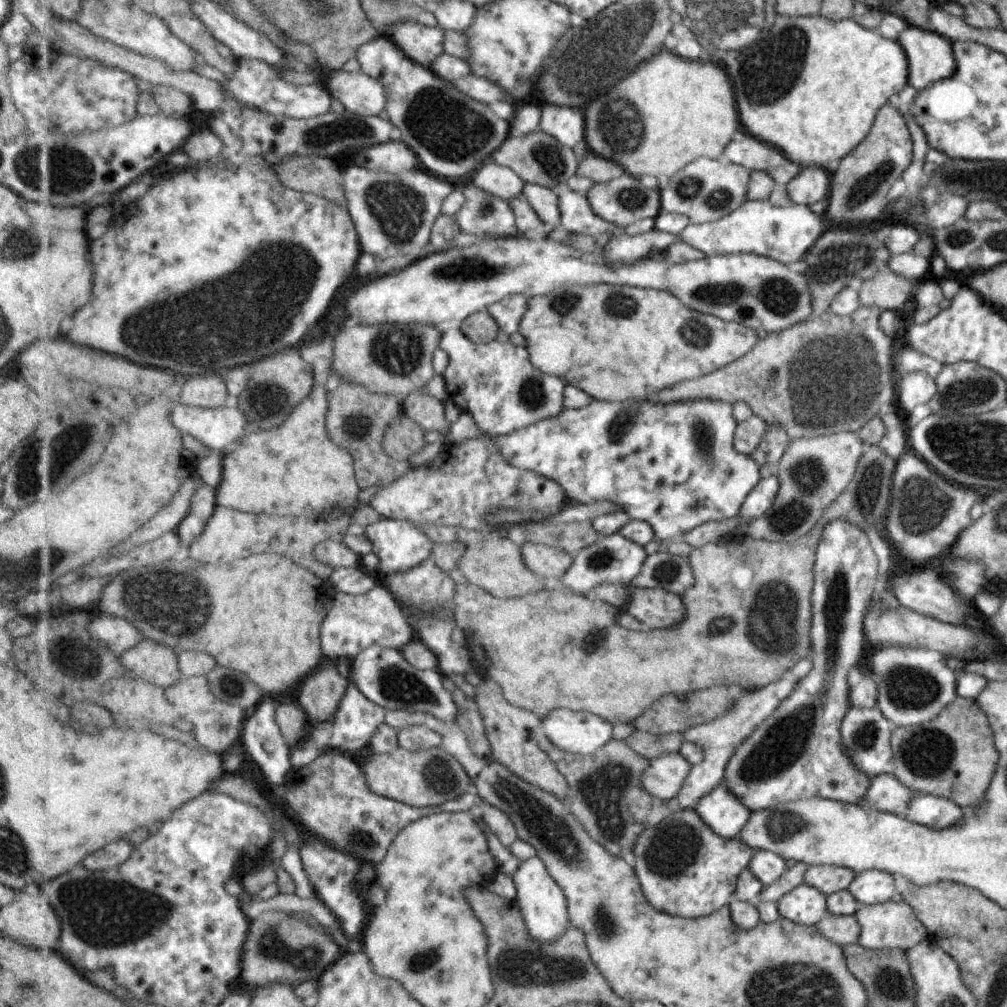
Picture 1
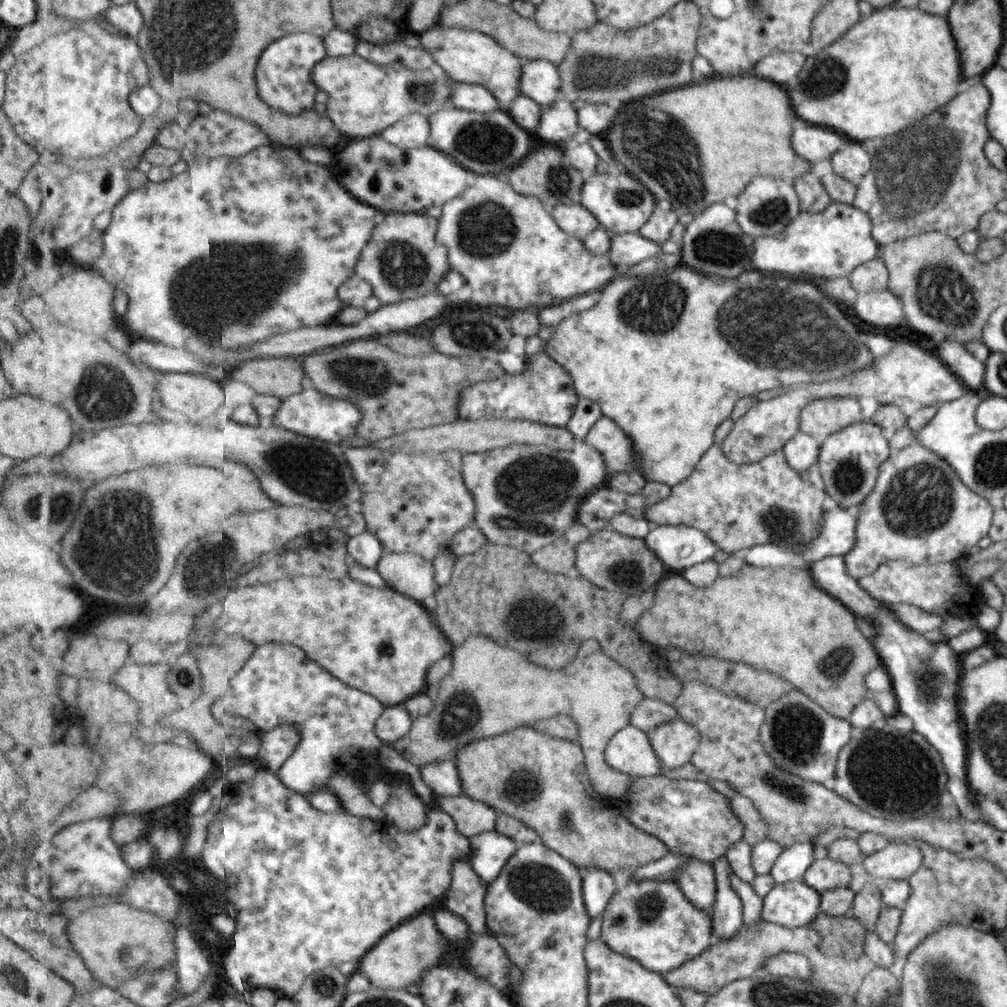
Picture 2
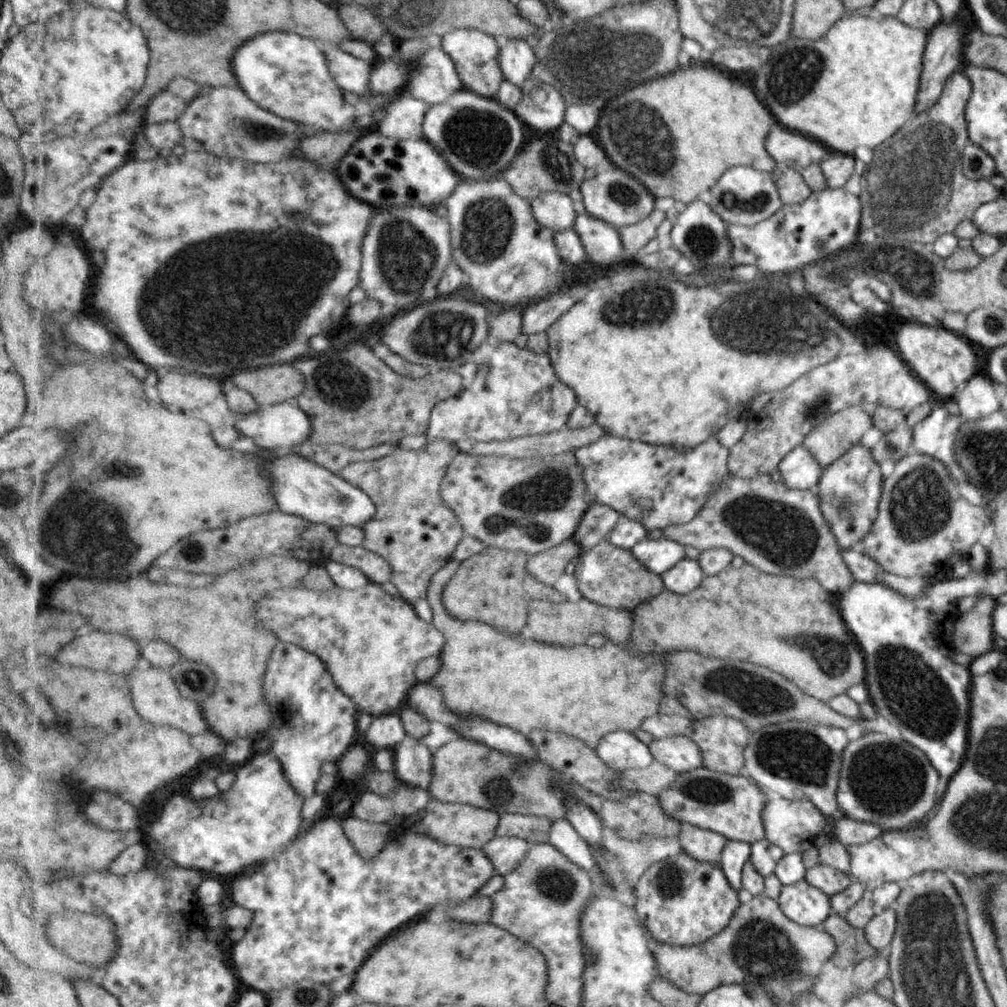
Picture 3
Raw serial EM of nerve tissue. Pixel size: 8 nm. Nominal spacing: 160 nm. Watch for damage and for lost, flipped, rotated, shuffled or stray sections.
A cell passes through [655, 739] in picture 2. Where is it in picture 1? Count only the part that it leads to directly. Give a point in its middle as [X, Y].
[665, 777]

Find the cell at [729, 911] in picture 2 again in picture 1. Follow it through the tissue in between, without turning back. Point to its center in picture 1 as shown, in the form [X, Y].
[725, 814]

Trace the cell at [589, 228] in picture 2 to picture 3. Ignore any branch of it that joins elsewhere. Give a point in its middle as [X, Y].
[557, 212]

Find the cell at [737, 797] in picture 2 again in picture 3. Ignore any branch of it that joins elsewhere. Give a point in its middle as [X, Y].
[791, 826]

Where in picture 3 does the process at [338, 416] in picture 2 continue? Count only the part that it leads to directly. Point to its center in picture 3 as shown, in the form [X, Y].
[279, 429]

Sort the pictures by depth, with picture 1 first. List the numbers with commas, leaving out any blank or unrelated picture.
1, 3, 2

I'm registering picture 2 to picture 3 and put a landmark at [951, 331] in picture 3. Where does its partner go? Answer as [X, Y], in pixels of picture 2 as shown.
[948, 335]

